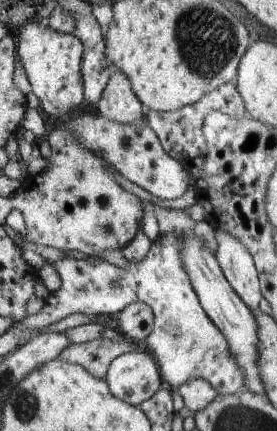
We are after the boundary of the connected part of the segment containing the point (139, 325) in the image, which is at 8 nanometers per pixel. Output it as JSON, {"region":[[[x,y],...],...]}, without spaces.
{"region":[[[138,301],[127,306],[118,315],[118,330],[124,338],[144,344],[155,329],[155,318],[152,306],[147,302]]]}

